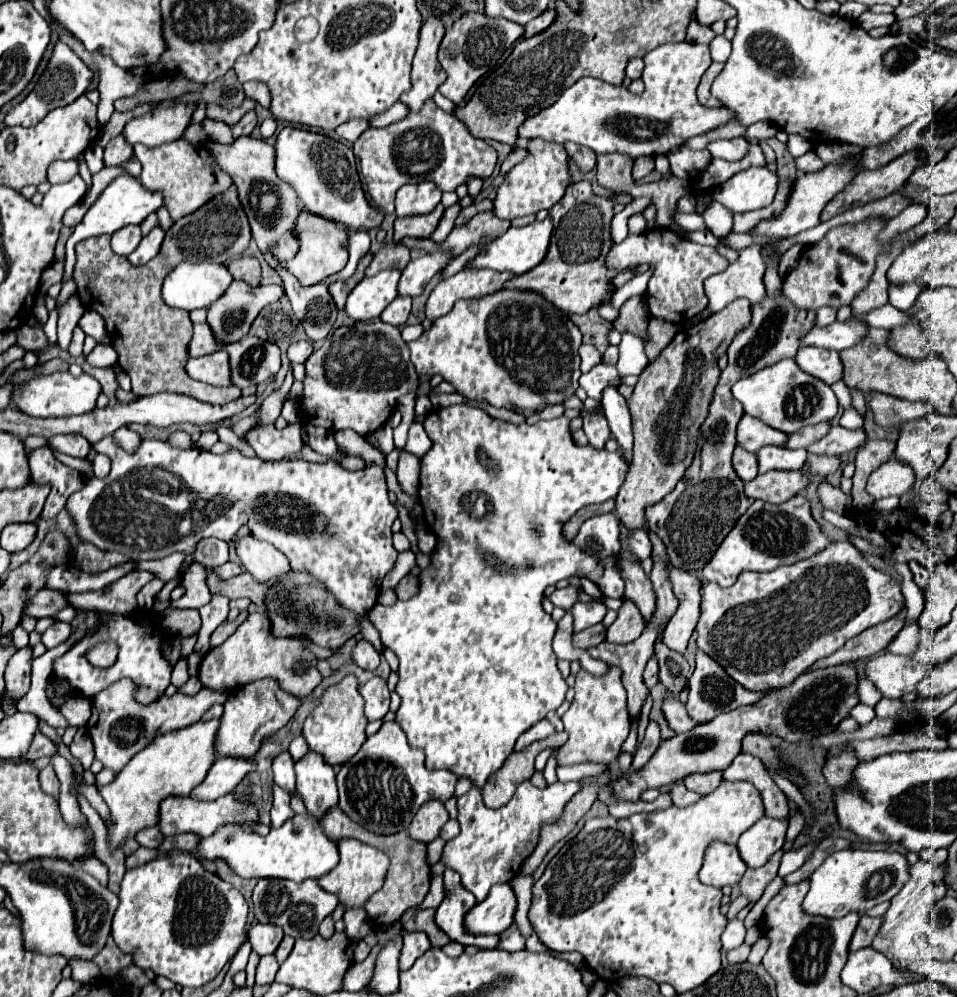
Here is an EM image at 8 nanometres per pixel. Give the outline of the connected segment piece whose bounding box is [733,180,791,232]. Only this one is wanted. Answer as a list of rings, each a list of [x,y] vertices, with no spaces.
[[[791,180],[781,182],[781,184],[779,184],[777,198],[773,200],[773,204],[769,204],[767,208],[755,210],[755,212],[735,214],[735,216],[733,216],[733,218],[735,218],[735,220],[733,220],[733,232],[749,232],[749,230],[757,224],[757,220],[765,220],[765,218],[771,218],[771,216],[775,216],[777,212],[781,212],[783,206],[785,206],[785,200],[787,200],[789,188],[791,188]]]

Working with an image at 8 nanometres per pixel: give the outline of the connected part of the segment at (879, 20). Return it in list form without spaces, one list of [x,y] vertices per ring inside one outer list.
[[[861,14],[859,16],[859,24],[861,24],[861,28],[865,28],[865,30],[871,30],[871,28],[875,28],[875,26],[891,26],[893,22],[895,22],[897,18],[893,16],[893,14]]]

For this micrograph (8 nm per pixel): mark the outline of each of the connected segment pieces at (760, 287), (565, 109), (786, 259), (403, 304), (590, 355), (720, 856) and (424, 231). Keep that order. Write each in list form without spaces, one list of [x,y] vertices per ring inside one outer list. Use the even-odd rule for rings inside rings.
[[[753,244],[753,248],[743,248],[735,264],[731,264],[725,272],[707,278],[705,294],[709,298],[709,304],[693,318],[693,322],[705,320],[709,314],[725,308],[737,298],[747,298],[751,304],[757,304],[767,296],[763,282],[765,264],[759,256],[759,250],[759,244]]]
[[[671,42],[655,48],[643,60],[643,94],[631,94],[625,86],[613,86],[597,78],[581,78],[567,88],[553,106],[525,120],[519,128],[519,138],[543,138],[557,144],[577,142],[591,148],[595,154],[619,152],[639,158],[667,154],[671,148],[683,146],[691,136],[737,120],[737,112],[723,106],[705,108],[695,96],[701,76],[713,62],[709,46]]]
[[[795,244],[795,246],[791,246],[791,248],[783,254],[781,264],[779,264],[779,274],[781,274],[781,276],[785,276],[791,268],[797,266],[797,260],[799,260],[801,250],[803,250],[803,246],[801,246],[801,244]]]
[[[395,298],[381,314],[381,320],[393,326],[403,326],[411,312],[411,298]]]
[[[581,344],[579,348],[579,356],[581,356],[581,372],[589,372],[595,364],[601,362],[601,354],[597,352],[595,346],[589,346],[589,344]]]
[[[713,842],[705,850],[705,860],[699,870],[699,878],[709,886],[735,886],[745,874],[747,864],[741,860],[739,850],[733,844]]]
[[[439,204],[433,212],[423,214],[423,216],[409,216],[409,218],[397,218],[395,220],[395,238],[401,240],[405,236],[411,238],[427,238],[433,234],[433,230],[437,228],[441,216],[443,216],[445,206]]]

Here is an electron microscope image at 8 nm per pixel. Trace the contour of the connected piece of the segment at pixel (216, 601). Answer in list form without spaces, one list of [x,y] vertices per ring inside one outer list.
[[[213,594],[211,602],[199,608],[203,626],[199,630],[199,638],[197,638],[197,644],[195,644],[197,652],[205,654],[209,650],[209,636],[227,618],[230,610],[229,602],[230,600],[225,596],[221,596],[221,594]]]

